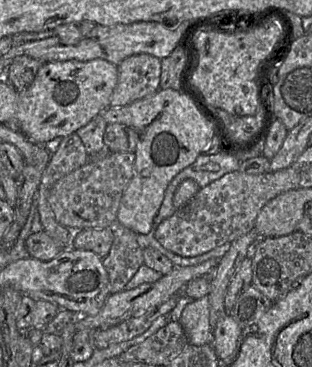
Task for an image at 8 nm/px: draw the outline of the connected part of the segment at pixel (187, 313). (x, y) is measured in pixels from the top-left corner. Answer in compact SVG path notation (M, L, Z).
M207 297L188 303L182 311L179 323L187 336L188 344L211 345L213 334Z

